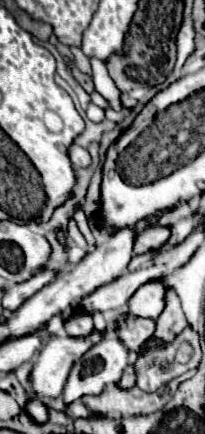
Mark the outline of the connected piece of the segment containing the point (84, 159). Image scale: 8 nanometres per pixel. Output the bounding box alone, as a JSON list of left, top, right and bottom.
[69,144,91,168]

